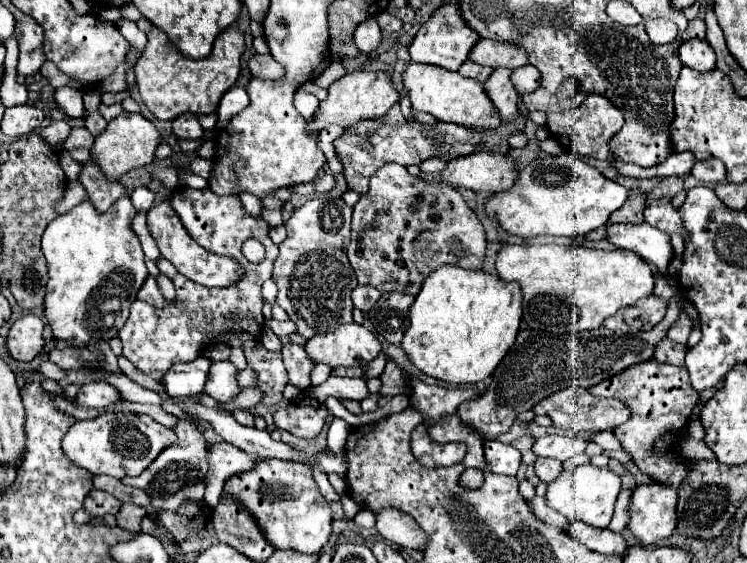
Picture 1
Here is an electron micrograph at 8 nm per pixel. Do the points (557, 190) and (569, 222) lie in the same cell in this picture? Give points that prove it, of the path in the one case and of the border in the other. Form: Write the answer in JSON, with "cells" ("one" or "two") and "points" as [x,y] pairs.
{"cells":"one","points":[[560,209]]}

